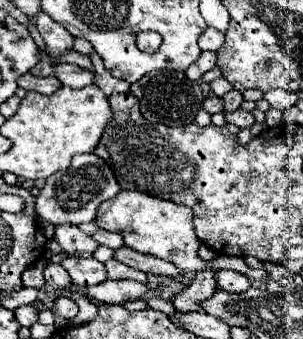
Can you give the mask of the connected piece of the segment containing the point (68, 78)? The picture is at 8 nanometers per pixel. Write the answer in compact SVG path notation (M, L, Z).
M57 63L56 68L54 68L54 76L64 86L72 86L72 88L84 88L84 86L94 84L94 80L96 80L94 70L86 70L86 68L69 63Z

